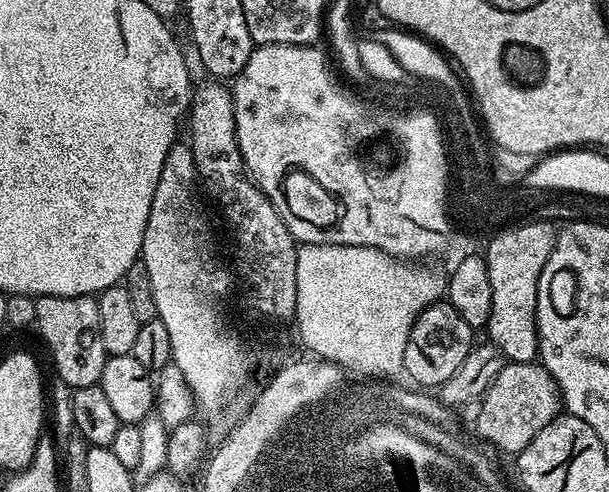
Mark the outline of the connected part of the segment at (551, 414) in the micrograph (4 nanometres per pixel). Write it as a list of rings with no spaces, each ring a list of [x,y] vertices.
[[[503,363],[500,374],[480,397],[478,408],[478,432],[482,440],[494,445],[499,453],[517,454],[526,449],[528,442],[548,426],[560,414],[558,383],[548,374],[541,363]]]

